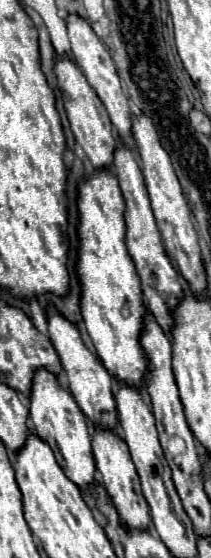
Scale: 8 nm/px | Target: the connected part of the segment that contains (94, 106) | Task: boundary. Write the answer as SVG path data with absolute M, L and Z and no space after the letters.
M58 58L58 62L56 62L56 76L58 76L58 86L62 90L64 108L66 108L66 114L68 114L68 120L70 120L70 126L72 126L76 142L80 144L84 154L88 156L88 160L94 166L94 170L110 168L114 164L116 140L114 140L112 124L110 124L110 118L108 118L108 112L106 112L104 104L100 102L100 98L96 96L96 92L88 84L86 76L82 74L82 70L74 62Z

